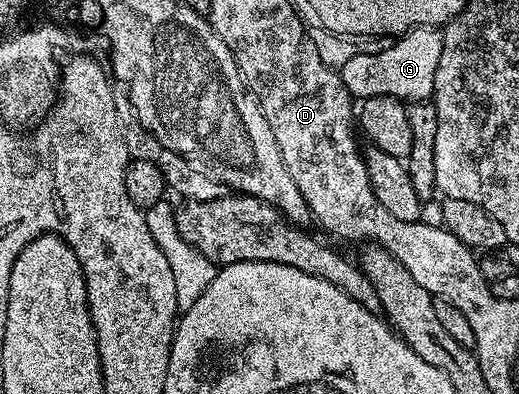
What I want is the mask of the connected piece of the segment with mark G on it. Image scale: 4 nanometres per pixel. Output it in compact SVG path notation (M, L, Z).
M414 26L405 31L387 48L387 52L351 56L339 71L347 92L354 99L371 96L391 96L402 102L424 102L432 99L435 88L435 68L443 52L443 33L431 26Z

